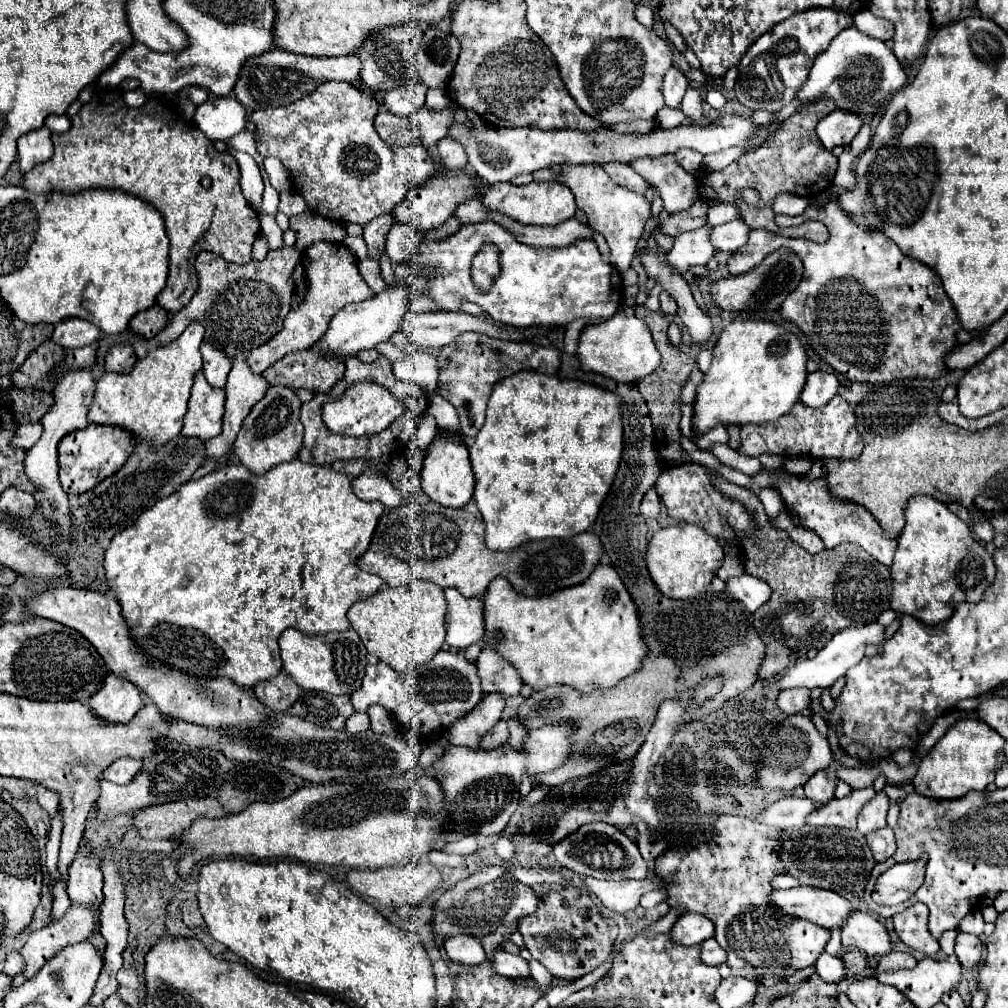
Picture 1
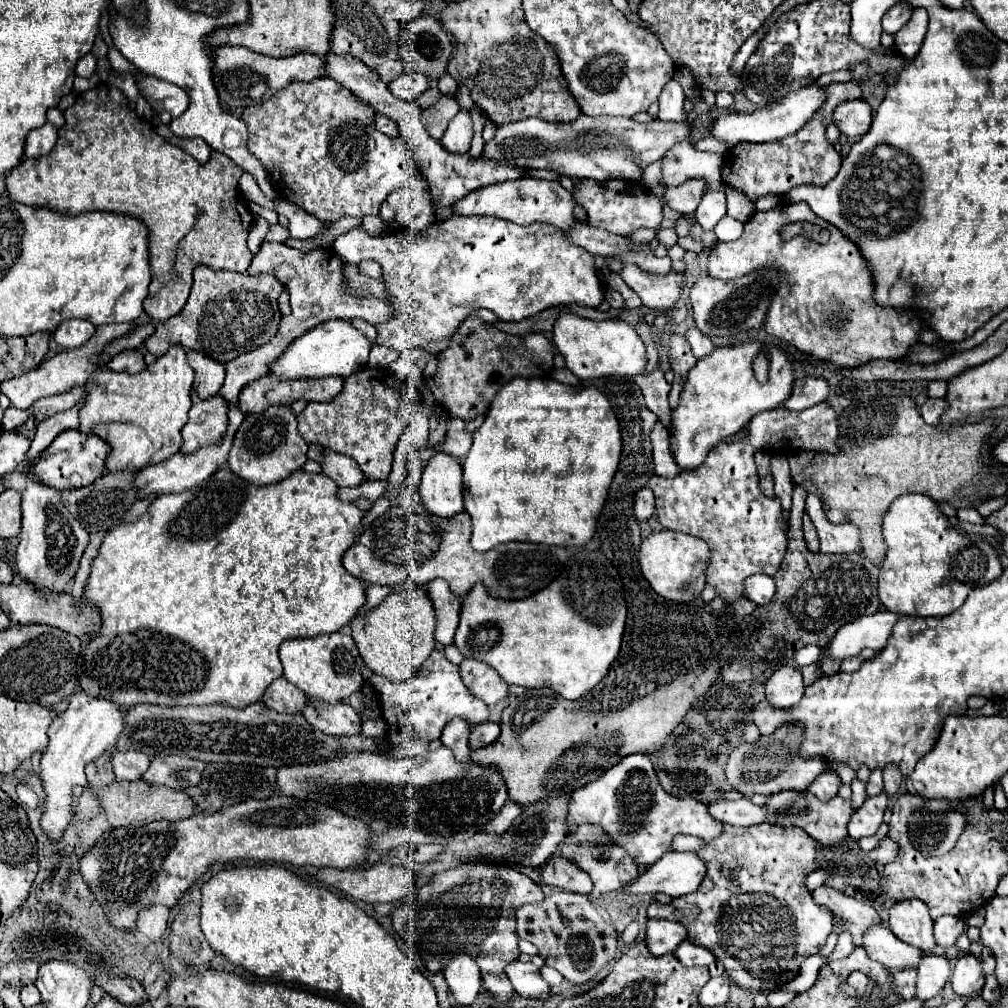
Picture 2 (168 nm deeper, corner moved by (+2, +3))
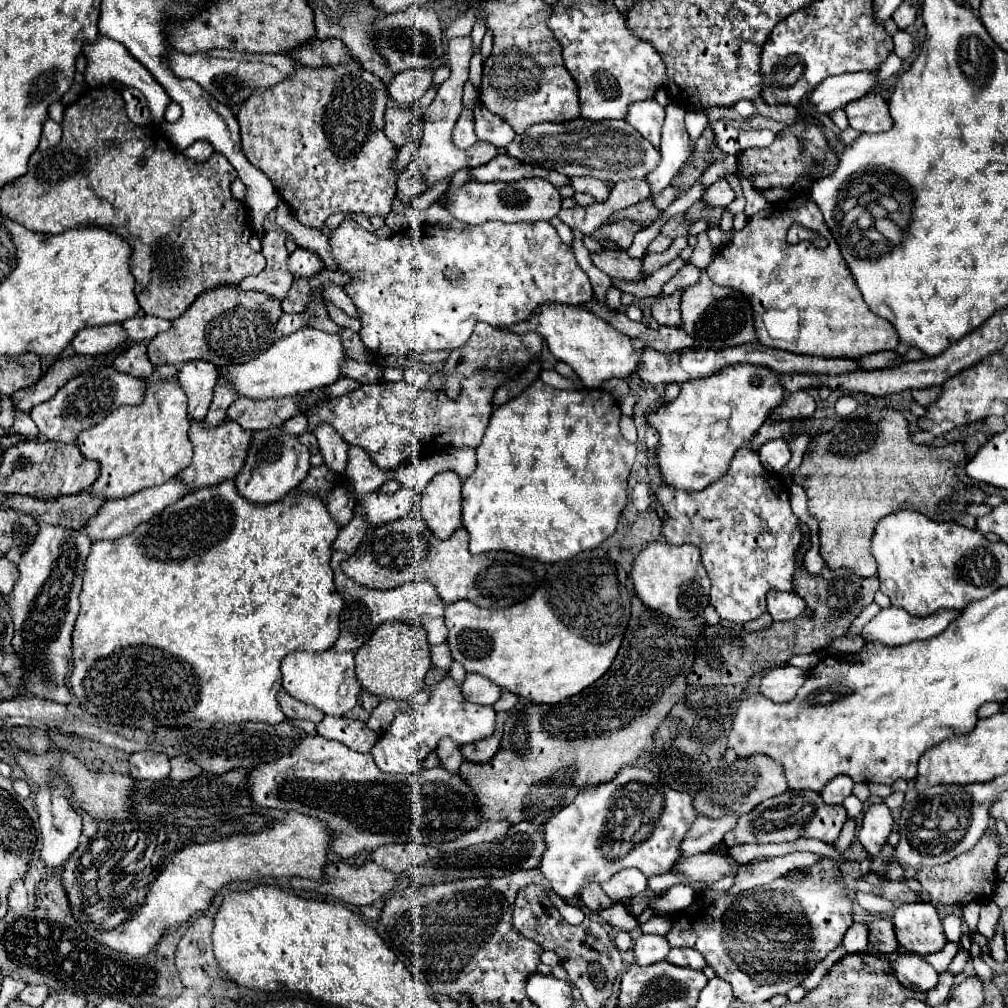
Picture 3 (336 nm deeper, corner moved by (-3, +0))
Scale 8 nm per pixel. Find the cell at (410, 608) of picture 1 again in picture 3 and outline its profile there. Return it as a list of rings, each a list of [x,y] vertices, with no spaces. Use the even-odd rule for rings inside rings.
[[[391,625],[379,627],[367,645],[355,653],[355,675],[361,685],[371,695],[383,695],[387,699],[407,699],[425,685],[425,675],[431,669],[427,635],[421,629],[411,629],[411,625]]]

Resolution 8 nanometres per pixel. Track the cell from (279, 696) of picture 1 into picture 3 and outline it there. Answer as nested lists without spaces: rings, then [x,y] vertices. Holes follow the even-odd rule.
[[[285,689],[279,691],[279,705],[281,705],[283,713],[291,719],[309,719],[313,723],[319,723],[325,717],[323,711],[315,709],[313,705],[303,705],[301,701],[295,701],[291,695],[285,693]]]

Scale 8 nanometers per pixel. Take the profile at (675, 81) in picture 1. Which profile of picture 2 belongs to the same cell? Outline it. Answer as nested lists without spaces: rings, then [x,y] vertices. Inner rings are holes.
[[[674,78],[664,86],[658,104],[660,104],[660,112],[658,112],[660,120],[668,120],[668,122],[686,120],[684,92],[682,92],[682,86]]]

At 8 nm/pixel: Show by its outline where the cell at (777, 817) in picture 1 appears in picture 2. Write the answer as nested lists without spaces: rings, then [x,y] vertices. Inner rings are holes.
[[[746,798],[718,800],[718,802],[710,804],[708,810],[716,822],[728,822],[732,826],[742,826],[742,828],[764,824],[770,816],[770,812],[764,806],[756,806]]]

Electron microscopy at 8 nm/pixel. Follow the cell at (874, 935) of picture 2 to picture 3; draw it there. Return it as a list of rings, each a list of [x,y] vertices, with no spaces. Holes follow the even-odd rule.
[[[899,949],[899,959],[893,961],[893,969],[897,979],[909,989],[927,993],[937,987],[937,971],[923,957],[915,957],[915,953]]]

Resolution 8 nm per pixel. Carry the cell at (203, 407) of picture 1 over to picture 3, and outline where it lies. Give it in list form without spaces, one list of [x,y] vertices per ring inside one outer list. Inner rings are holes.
[[[193,421],[189,429],[189,439],[193,443],[193,461],[183,473],[179,473],[181,483],[185,483],[191,491],[197,491],[203,487],[215,487],[227,479],[235,481],[245,463],[251,433],[243,431],[235,421],[225,421],[215,429],[205,429],[203,423]]]

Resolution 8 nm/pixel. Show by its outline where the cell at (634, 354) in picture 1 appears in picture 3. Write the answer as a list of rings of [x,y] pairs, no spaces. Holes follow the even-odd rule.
[[[543,303],[539,305],[533,315],[517,325],[507,327],[513,333],[535,331],[539,333],[549,351],[563,363],[571,365],[573,371],[579,375],[585,387],[595,389],[607,379],[627,379],[635,373],[641,361],[641,353],[631,347],[627,335],[619,333],[613,325],[591,313],[583,305],[565,305],[565,303]]]

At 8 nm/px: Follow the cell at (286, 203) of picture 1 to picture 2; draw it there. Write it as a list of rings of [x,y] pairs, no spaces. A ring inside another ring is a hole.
[[[243,173],[239,180],[239,188],[248,201],[255,202],[263,208],[274,210],[273,201],[269,201],[265,197],[251,174]]]

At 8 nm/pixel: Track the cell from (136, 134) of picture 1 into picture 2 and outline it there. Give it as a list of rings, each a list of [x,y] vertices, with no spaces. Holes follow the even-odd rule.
[[[98,84],[96,88],[82,92],[76,104],[66,110],[66,124],[58,130],[58,142],[46,158],[24,160],[6,176],[6,188],[10,198],[28,206],[50,206],[58,212],[80,214],[88,210],[108,210],[130,214],[146,222],[150,230],[150,264],[152,264],[152,284],[150,294],[144,302],[146,314],[164,322],[170,316],[176,316],[192,288],[192,270],[198,264],[214,266],[216,270],[234,270],[246,272],[252,262],[252,254],[246,248],[246,238],[252,228],[254,214],[246,208],[240,198],[238,180],[242,168],[222,154],[212,150],[206,164],[196,162],[180,146],[162,138],[148,120],[138,118],[128,106],[128,98],[122,90],[112,84]]]

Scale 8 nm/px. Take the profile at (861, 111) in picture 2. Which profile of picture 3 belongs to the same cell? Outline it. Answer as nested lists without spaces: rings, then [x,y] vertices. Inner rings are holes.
[[[869,93],[863,99],[851,101],[845,109],[849,125],[861,133],[881,133],[893,127],[887,101],[879,93]]]

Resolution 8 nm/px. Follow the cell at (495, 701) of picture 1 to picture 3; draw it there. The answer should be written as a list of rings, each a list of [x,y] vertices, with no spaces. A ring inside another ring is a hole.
[[[441,739],[437,745],[437,755],[441,761],[441,767],[447,769],[449,773],[457,773],[459,765],[463,763],[463,755],[459,751],[459,745],[455,745],[451,739]]]

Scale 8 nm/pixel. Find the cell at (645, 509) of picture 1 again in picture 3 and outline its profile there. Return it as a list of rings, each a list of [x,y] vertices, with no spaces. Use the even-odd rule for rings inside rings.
[[[637,483],[631,493],[631,501],[637,507],[637,511],[647,511],[651,507],[651,495],[647,483]]]

